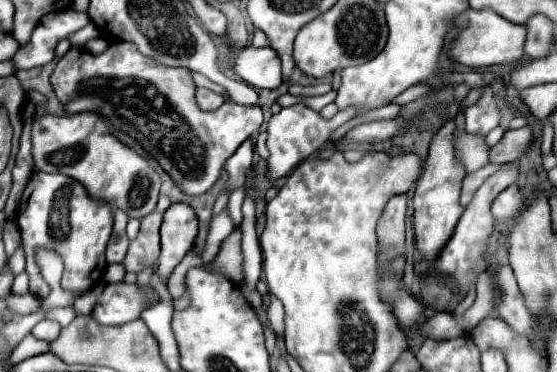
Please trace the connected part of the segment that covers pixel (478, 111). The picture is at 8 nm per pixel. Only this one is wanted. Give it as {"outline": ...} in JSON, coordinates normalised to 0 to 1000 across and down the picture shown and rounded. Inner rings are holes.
{"outline":[[[878,231],[864,237],[864,263],[835,296],[838,312],[838,355],[842,360],[878,360],[896,333],[896,296],[889,285],[889,263]]]}

